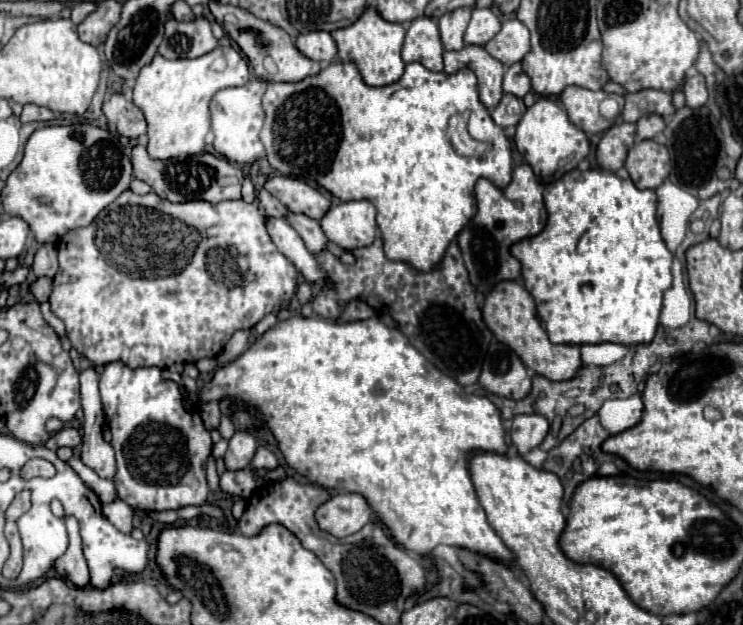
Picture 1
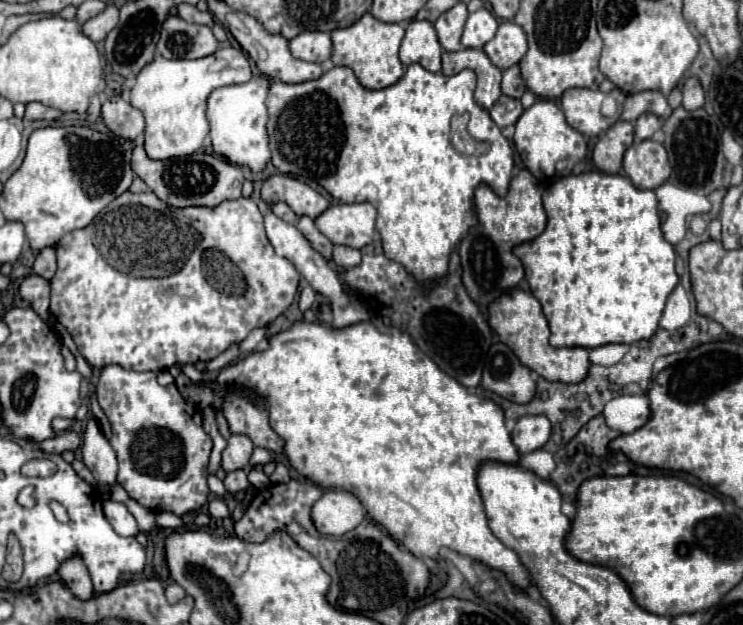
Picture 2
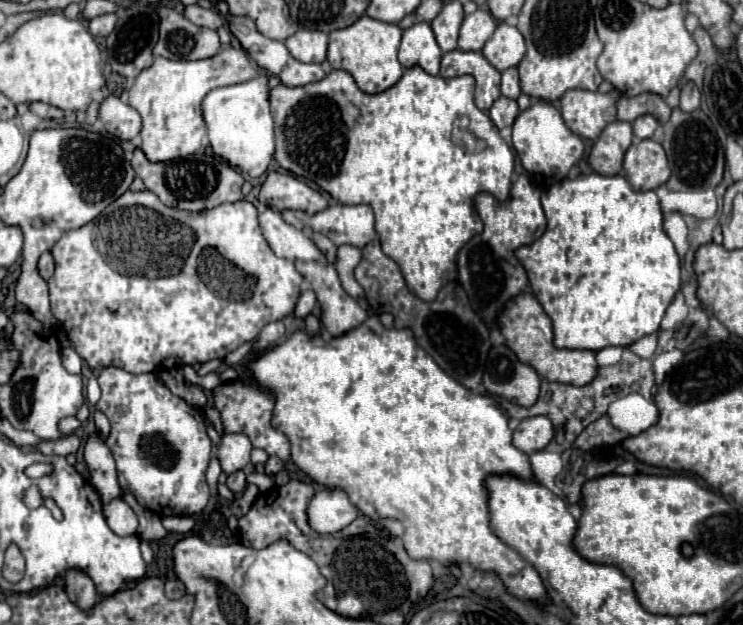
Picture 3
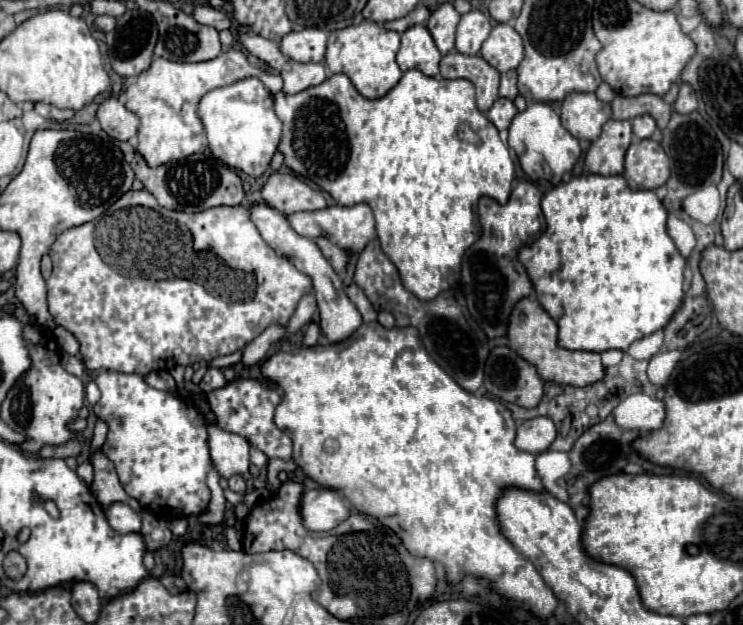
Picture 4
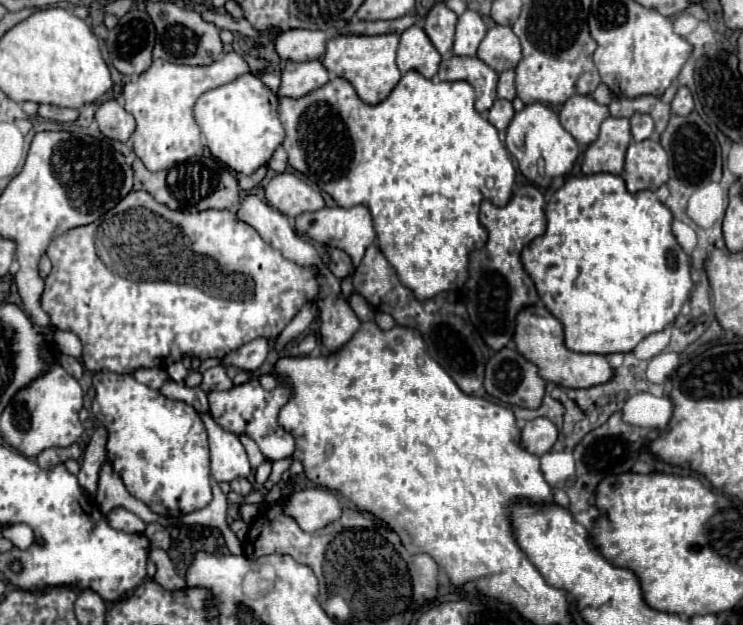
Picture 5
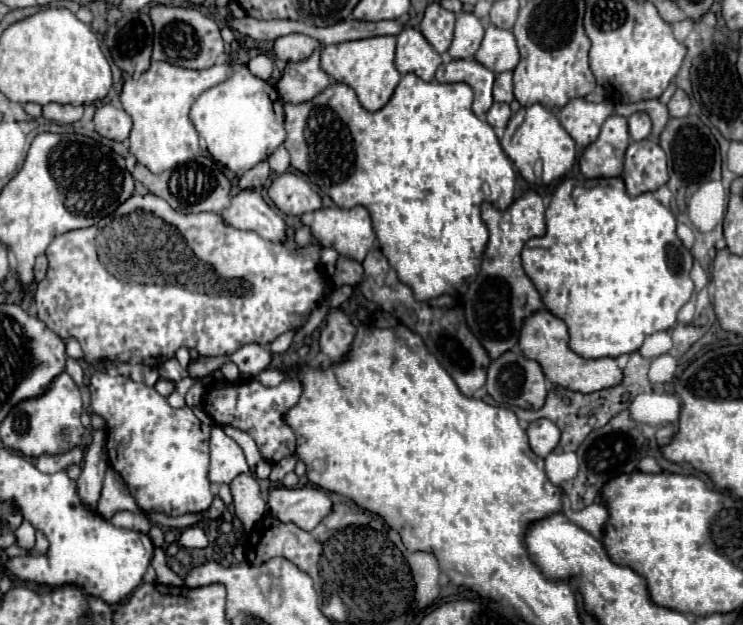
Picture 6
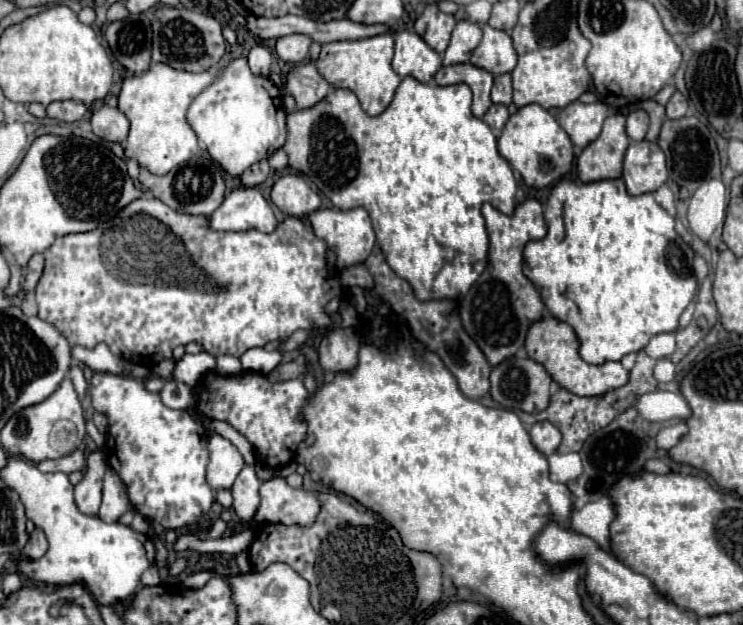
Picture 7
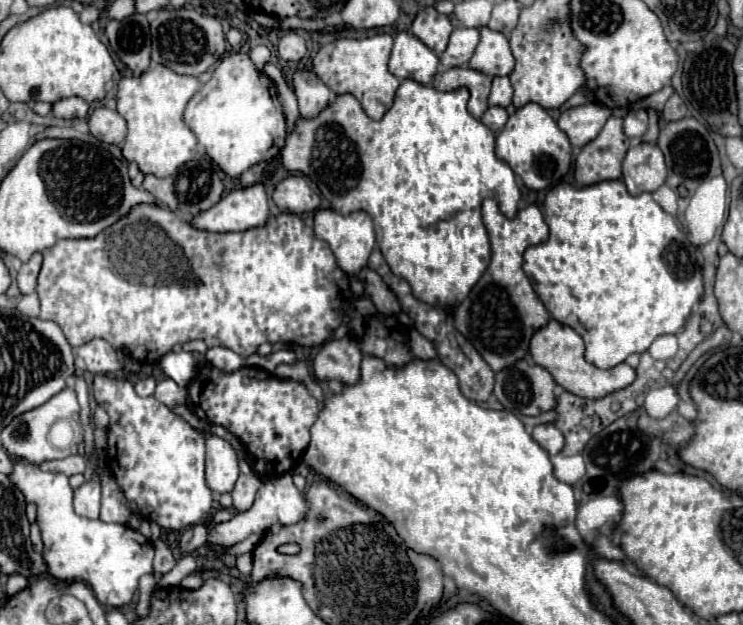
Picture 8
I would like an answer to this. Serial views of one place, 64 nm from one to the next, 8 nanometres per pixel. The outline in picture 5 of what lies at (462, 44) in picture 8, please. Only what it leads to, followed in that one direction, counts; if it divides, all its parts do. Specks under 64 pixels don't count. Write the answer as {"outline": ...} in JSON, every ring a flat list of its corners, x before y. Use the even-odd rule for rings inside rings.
{"outline":[[466,10,462,16,458,16,456,24,456,38,454,38,454,56,476,56,476,50,486,36,486,24,482,16,474,10]]}

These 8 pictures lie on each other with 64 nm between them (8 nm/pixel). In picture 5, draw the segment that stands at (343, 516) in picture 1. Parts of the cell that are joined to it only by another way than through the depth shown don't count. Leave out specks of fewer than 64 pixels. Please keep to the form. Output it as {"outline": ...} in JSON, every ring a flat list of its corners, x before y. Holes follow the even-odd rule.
{"outline":[[306,488,306,490,298,490,288,494,286,498,280,500,282,502,282,514,290,516,298,522,298,526,304,532,316,532,320,528,324,528,326,524,334,522,340,516,340,500,326,488]]}

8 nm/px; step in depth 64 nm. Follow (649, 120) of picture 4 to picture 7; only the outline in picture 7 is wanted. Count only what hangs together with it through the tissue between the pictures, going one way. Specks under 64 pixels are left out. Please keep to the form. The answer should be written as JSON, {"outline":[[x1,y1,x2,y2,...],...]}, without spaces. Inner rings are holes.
{"outline":[[634,110,626,116,626,134,632,140,642,140,648,130,648,114,644,110]]}

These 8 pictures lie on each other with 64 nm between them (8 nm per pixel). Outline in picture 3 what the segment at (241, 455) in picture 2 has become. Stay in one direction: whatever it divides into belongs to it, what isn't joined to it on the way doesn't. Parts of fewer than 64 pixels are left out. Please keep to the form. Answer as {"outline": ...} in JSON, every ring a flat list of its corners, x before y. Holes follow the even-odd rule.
{"outline":[[224,432,220,436,218,446,214,446,214,456,220,462,222,472,232,474,232,472,244,470,248,466,250,450,252,450,252,444,244,434,228,434,228,432]]}

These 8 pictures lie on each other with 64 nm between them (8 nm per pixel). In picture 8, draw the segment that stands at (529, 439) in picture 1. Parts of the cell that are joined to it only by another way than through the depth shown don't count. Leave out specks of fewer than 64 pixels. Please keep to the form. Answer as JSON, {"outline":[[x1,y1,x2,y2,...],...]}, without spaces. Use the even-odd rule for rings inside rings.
{"outline":[[540,424,534,428,532,438,550,454,556,456,564,448,564,436,554,424]]}

